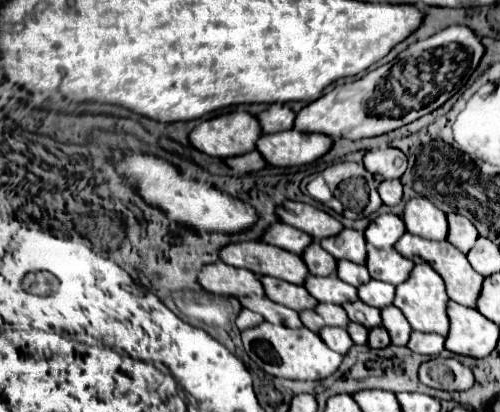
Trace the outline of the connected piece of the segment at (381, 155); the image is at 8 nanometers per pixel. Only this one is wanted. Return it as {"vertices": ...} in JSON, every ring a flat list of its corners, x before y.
{"vertices":[[387,146,367,152,363,164,379,182,393,180,393,178,401,178,403,172,407,170,407,156,399,148]]}

